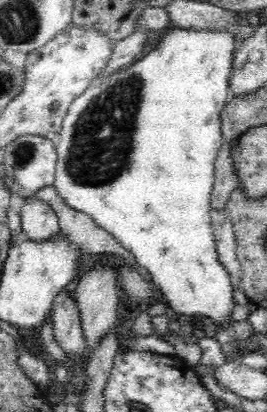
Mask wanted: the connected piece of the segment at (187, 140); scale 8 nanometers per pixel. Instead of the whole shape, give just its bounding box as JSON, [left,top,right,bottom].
[54,29,240,326]

